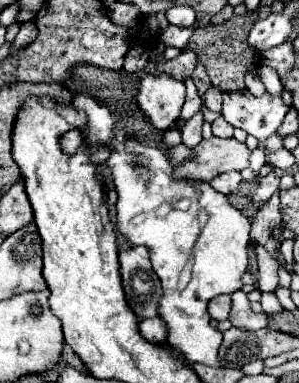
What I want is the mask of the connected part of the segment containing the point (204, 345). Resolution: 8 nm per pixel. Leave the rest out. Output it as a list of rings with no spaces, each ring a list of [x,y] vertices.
[[[88,93],[76,95],[72,107],[86,113],[86,127],[66,131],[60,137],[60,147],[66,155],[74,155],[76,149],[110,151],[106,167],[114,177],[118,193],[116,225],[130,247],[144,245],[150,251],[150,261],[164,289],[160,317],[168,325],[166,343],[184,353],[188,363],[222,367],[218,361],[222,333],[210,325],[206,305],[212,297],[234,293],[242,287],[240,277],[248,265],[250,221],[228,203],[224,193],[216,193],[208,183],[176,179],[176,165],[160,149],[128,139],[124,129],[114,131],[120,117],[110,113],[96,97]]]

